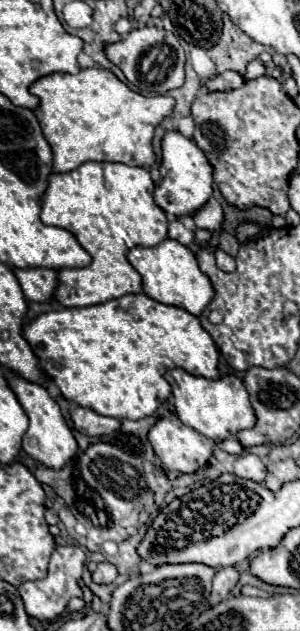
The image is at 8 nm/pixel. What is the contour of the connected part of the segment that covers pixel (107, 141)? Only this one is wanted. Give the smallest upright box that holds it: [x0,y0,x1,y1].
[30,68,174,172]

